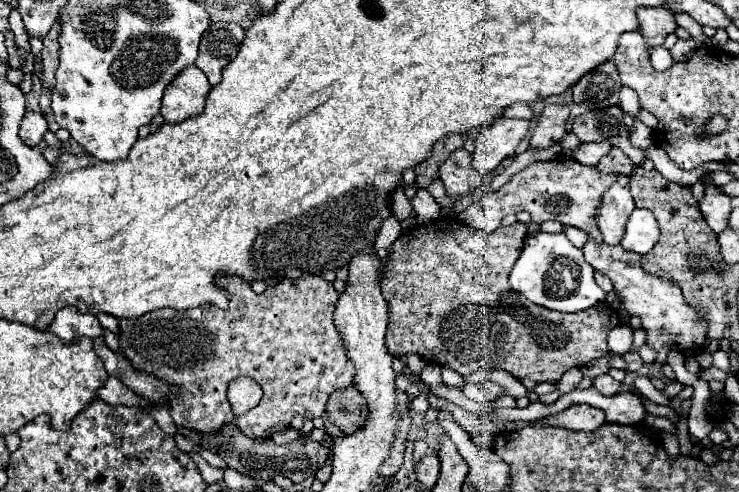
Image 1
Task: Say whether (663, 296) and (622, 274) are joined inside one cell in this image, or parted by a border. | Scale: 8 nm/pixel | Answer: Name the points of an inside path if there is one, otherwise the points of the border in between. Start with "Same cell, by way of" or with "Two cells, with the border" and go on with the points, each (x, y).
Same cell, by way of (650, 279)

